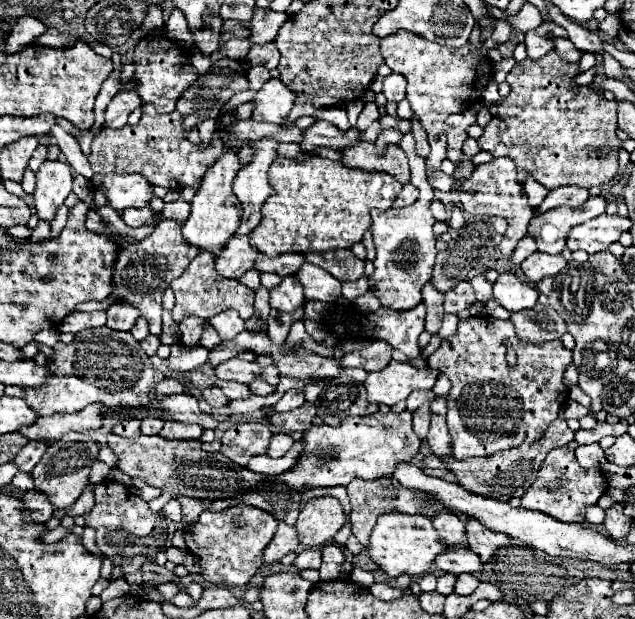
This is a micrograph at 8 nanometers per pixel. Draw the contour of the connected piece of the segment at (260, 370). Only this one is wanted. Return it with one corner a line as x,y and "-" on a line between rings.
231,358
231,360
225,360
221,362
217,368
217,378
219,380
235,380
235,382
241,382
241,384
249,384
253,380
265,380
277,389
279,383
279,372
277,368
271,364
271,366
259,366
257,360
239,360
239,358

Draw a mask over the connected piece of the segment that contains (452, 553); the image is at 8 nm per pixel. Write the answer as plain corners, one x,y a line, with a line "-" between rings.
447,548
447,552
435,560
435,568
451,574
477,574
485,568
485,564
471,548

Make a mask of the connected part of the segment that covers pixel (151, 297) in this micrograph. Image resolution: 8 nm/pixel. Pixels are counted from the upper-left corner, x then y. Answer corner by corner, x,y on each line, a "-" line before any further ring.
163,218
157,222
151,236
139,242
127,242
121,236
107,236
117,244
117,258
113,264
113,292
109,296
111,302
127,302
135,306
141,316
149,322
151,334
161,334
161,298
165,288
169,288
171,280
181,276
191,260
199,254
197,248
191,248
181,236
181,224
177,220

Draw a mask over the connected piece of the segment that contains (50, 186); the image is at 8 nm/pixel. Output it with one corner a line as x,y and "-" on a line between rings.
45,160
37,170
37,186
35,186
35,206
37,216
41,220
51,222
55,218
57,208
65,202
71,192
73,174
71,166
61,160

